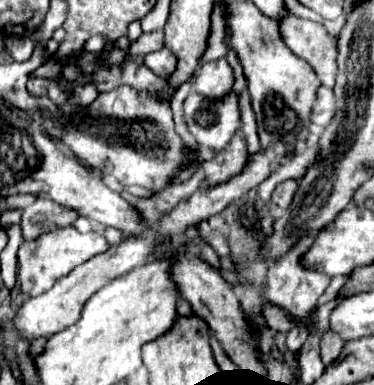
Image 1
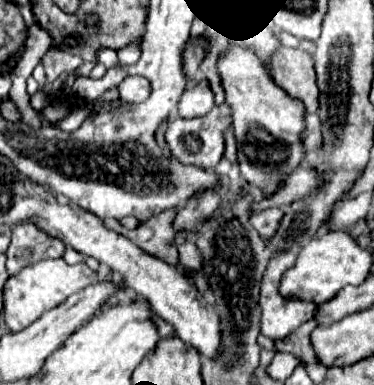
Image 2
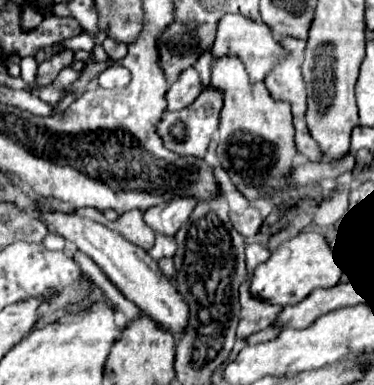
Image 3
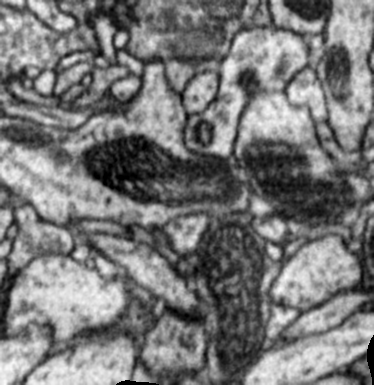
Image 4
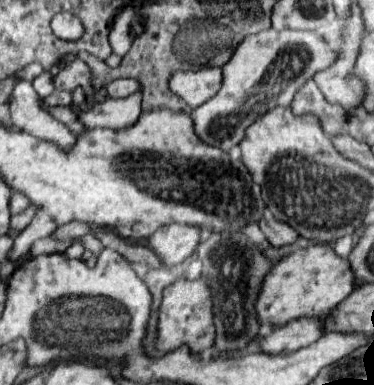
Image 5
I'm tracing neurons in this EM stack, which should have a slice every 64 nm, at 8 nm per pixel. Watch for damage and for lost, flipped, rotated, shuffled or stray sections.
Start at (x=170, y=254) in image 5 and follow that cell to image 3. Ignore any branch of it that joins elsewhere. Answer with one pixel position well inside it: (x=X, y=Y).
(x=166, y=220)

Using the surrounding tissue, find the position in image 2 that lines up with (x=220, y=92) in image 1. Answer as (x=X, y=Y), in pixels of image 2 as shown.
(x=199, y=120)

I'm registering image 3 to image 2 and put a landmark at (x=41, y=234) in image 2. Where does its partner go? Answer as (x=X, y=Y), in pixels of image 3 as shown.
(x=19, y=220)

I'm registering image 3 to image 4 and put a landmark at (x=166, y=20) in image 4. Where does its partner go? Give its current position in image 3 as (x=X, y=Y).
(x=154, y=13)

